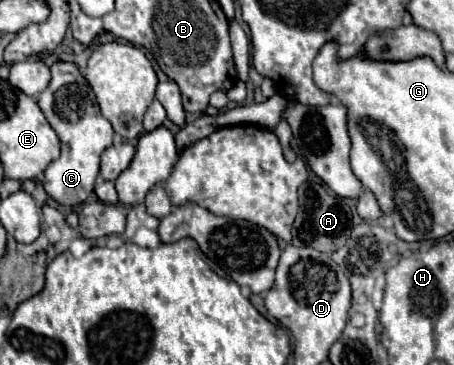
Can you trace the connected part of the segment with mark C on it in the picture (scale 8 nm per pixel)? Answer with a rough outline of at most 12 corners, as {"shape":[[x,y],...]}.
{"shape":[[74,63],[36,101],[62,143],[44,171],[60,205],[92,191],[114,141]]}

